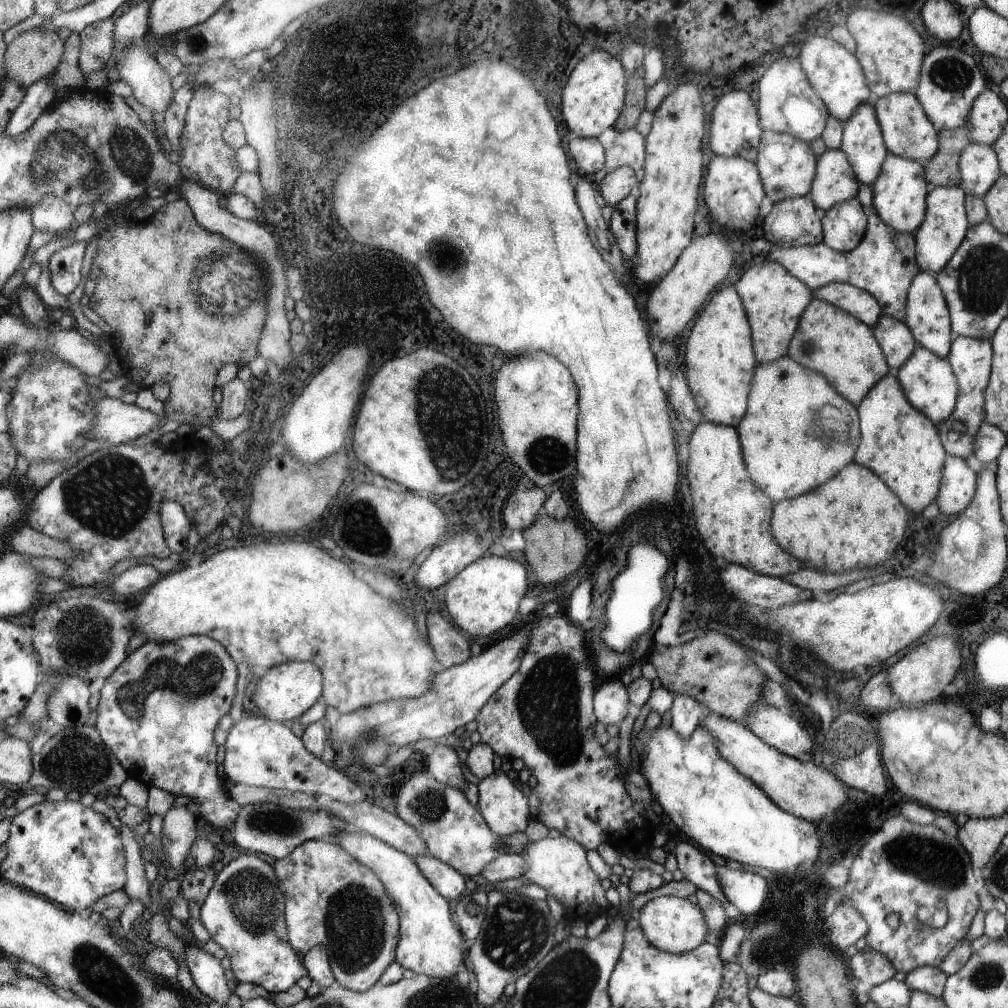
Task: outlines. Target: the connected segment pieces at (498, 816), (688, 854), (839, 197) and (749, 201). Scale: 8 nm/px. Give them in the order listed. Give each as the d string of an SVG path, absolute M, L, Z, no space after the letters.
M498 767L478 784L477 808L492 832L504 837L524 832L530 824L528 798L512 784L512 780Z
M682 841L676 844L673 855L677 860L677 869L682 871L684 879L692 882L697 889L706 890L710 896L718 898L720 903L726 904L727 898L716 876L717 865L706 856L704 850L691 841Z
M842 148L827 149L820 155L815 186L809 197L816 208L825 213L835 204L856 197L860 187L847 153Z
M712 156L707 178L704 179L704 200L718 224L730 226L734 230L750 228L752 224L756 224L756 219L760 216L760 204L766 195L762 176L755 161L740 157Z

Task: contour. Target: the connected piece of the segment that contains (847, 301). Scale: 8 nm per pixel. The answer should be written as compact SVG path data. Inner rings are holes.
M846 283L826 284L813 292L814 298L827 301L858 317L873 330L883 316L883 306L871 293Z

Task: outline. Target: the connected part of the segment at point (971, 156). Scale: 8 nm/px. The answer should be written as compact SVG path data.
M971 143L959 159L959 168L963 171L963 182L961 187L966 194L983 198L1000 178L1000 164L998 153L987 144Z

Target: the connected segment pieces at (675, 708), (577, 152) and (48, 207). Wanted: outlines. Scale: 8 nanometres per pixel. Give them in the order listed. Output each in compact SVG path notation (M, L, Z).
M686 694L675 695L671 706L672 728L682 736L688 738L702 718L709 715L709 711L698 700Z
M597 137L572 138L570 156L581 174L592 174L605 166L605 149Z
M52 192L34 209L34 226L38 232L62 234L75 227L75 211L70 201Z

